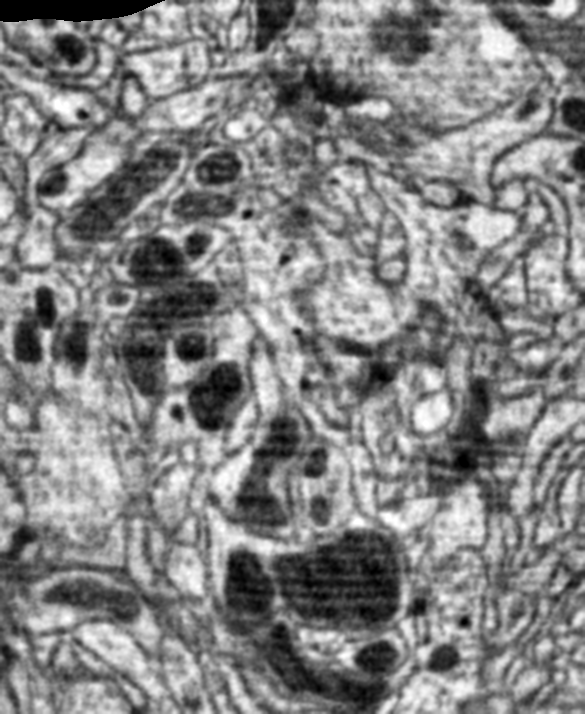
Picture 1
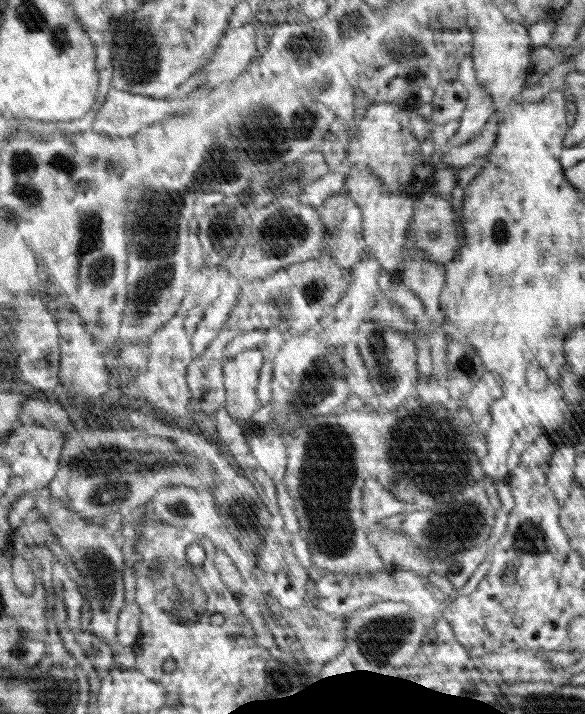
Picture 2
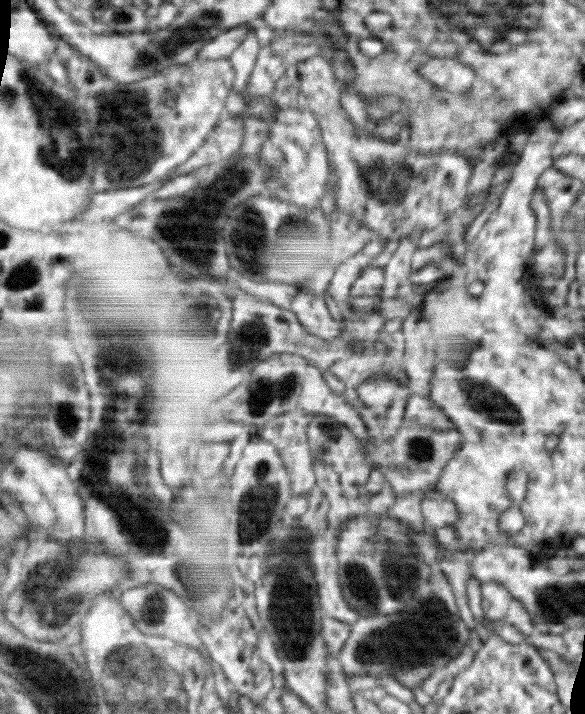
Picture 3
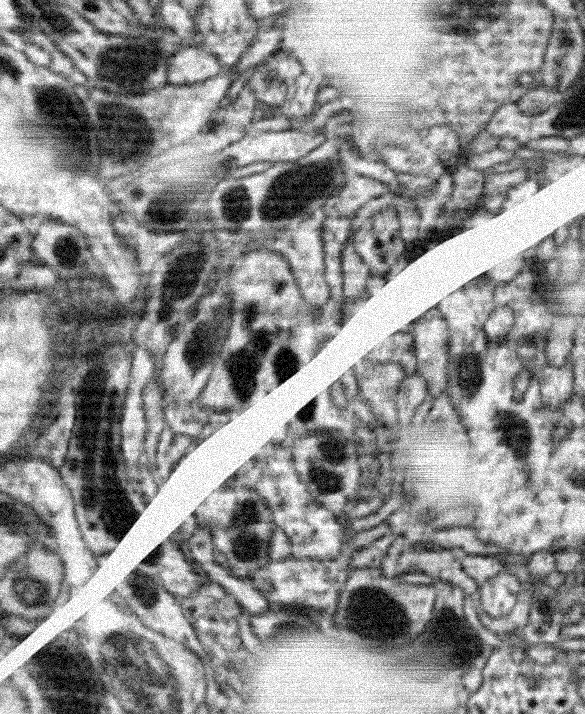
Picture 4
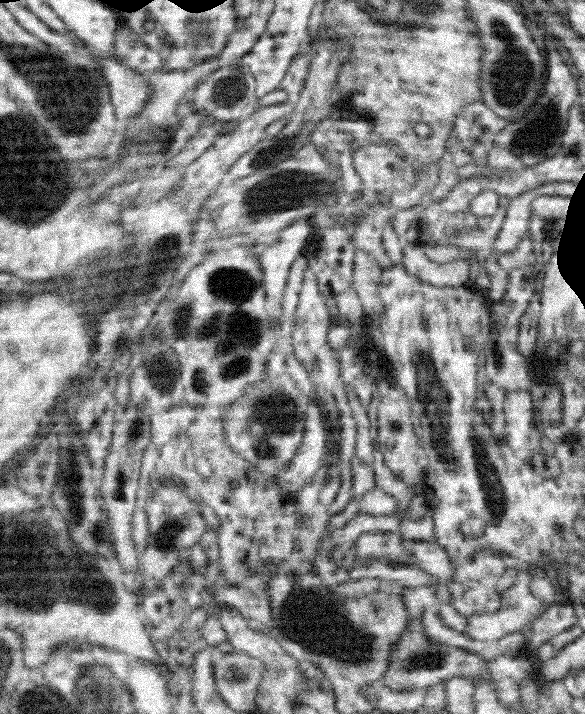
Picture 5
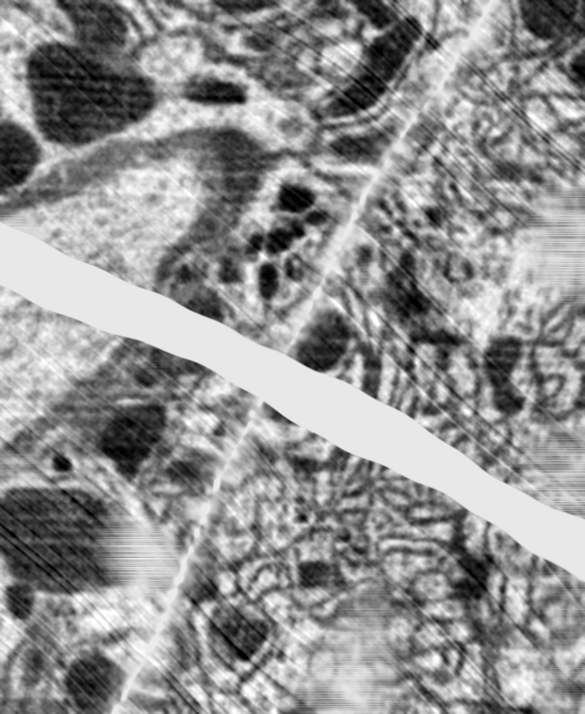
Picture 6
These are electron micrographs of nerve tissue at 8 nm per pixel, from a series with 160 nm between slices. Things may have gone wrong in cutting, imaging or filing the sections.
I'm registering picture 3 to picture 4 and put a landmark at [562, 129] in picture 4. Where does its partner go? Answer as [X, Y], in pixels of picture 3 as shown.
[580, 147]

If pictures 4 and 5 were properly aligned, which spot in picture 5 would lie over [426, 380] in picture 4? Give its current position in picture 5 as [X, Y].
[375, 358]

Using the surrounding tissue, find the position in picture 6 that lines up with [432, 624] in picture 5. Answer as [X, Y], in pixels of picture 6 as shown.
[447, 594]

